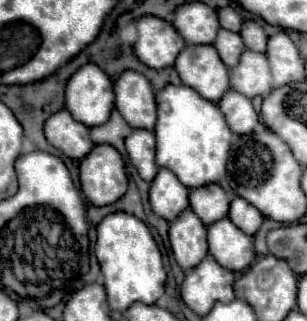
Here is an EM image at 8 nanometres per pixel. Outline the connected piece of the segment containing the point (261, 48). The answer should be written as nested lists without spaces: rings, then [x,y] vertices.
[[[246,20],[242,24],[240,36],[244,40],[244,46],[252,52],[266,52],[266,40],[268,36],[264,34],[264,30],[254,22],[254,20]]]

